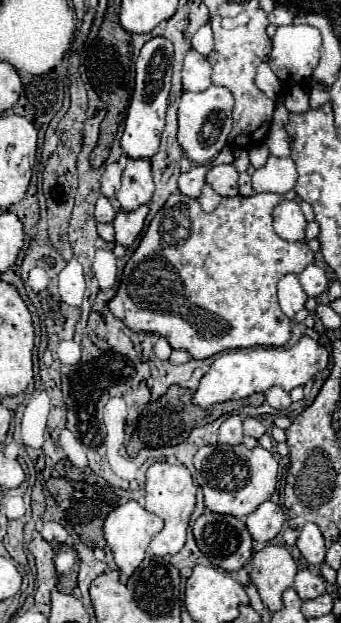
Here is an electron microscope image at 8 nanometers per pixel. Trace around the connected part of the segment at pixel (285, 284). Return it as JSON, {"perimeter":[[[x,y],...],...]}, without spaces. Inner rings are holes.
{"perimeter":[[[284,275],[278,281],[278,303],[280,309],[284,311],[286,317],[294,317],[294,313],[298,313],[300,309],[304,309],[308,295],[304,293],[298,275]]]}

